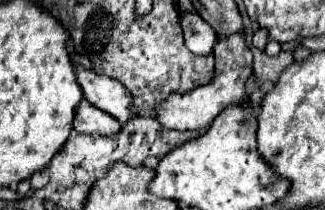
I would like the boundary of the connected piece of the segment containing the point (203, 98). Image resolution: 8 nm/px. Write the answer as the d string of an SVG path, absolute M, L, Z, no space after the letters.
M241 33L229 35L229 37L221 37L215 47L213 47L213 55L215 55L215 71L213 71L213 79L207 85L199 85L187 93L169 93L165 97L165 101L161 101L155 107L155 119L169 129L203 129L209 127L211 121L231 103L241 103L245 101L245 83L251 79L251 63L253 63L253 55L245 45L245 39Z

